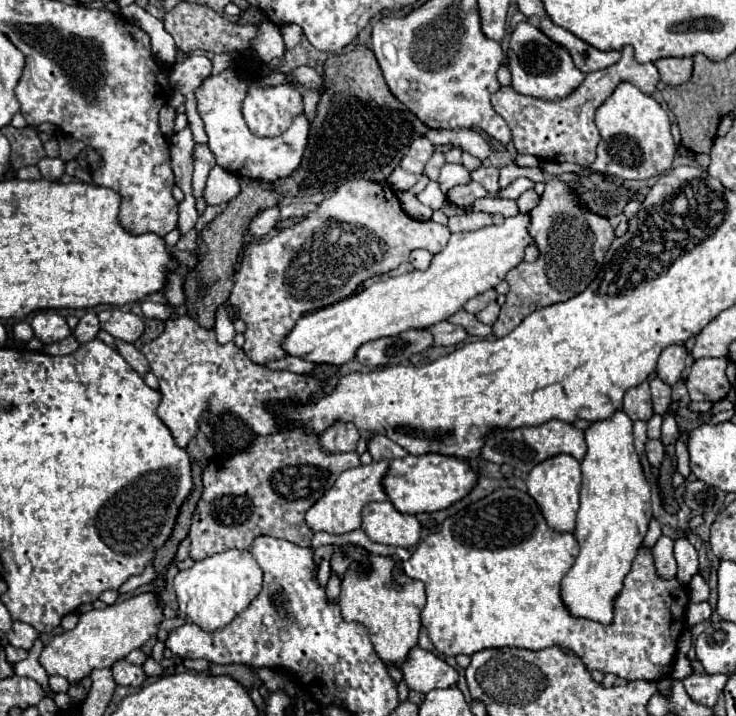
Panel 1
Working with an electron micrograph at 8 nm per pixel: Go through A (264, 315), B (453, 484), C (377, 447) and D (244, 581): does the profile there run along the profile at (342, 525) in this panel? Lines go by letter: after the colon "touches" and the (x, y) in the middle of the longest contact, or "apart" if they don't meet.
A: apart
B: touches (381, 482)
C: touches (380, 460)
D: apart

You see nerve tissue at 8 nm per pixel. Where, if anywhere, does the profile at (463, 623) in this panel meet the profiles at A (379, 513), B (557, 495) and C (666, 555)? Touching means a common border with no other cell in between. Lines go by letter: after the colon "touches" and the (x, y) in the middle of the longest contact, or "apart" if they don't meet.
A: touches (417, 542)
B: touches (544, 517)
C: touches (655, 569)

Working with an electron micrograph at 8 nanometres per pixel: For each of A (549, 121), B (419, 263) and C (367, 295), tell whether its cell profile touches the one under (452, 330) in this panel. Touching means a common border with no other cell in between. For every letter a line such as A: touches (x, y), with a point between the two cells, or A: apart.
A: apart
B: apart
C: touches (435, 322)

